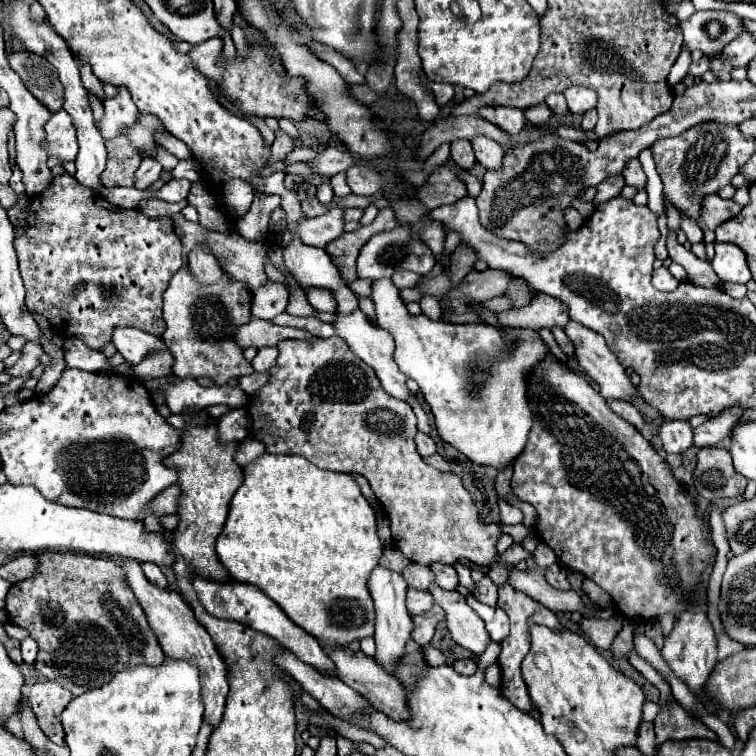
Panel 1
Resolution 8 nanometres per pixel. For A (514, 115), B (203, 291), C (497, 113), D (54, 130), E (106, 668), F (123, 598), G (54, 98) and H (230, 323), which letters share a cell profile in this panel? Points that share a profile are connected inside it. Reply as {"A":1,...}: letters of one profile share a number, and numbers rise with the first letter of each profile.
{"A":1,"B":2,"C":1,"D":3,"E":4,"F":4,"G":5,"H":2}

